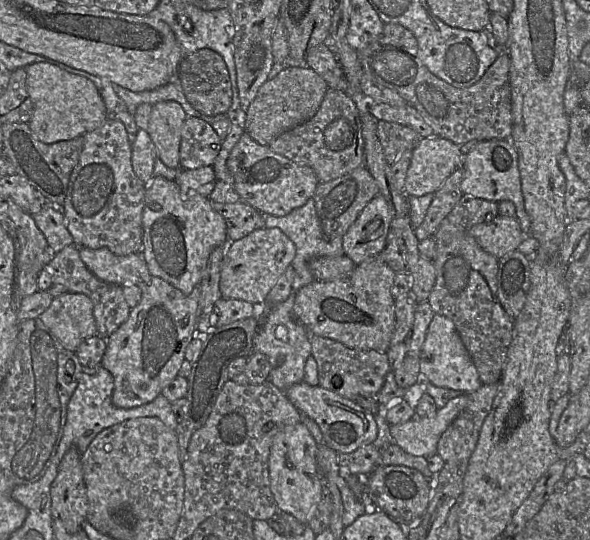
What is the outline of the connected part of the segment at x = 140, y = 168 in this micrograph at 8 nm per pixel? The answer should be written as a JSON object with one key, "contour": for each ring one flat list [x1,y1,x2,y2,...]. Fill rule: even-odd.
{"contour":[[139,129,132,144,132,167,136,176,145,184,149,183,154,172,157,152,149,133]]}

